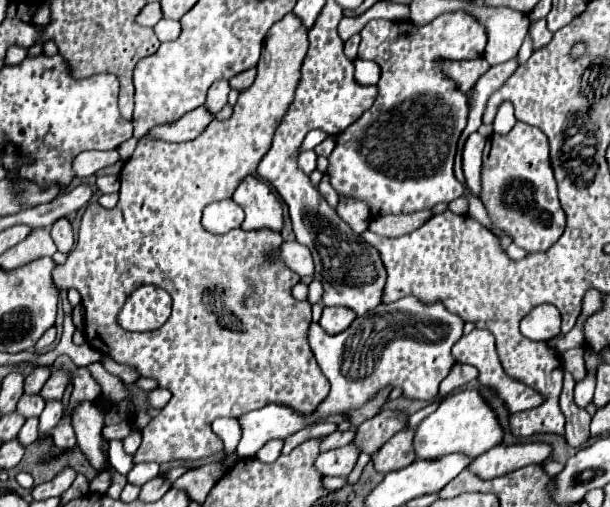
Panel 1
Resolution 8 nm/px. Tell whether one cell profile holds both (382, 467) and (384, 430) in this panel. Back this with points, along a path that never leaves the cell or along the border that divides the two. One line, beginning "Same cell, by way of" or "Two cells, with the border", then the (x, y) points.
Two cells, with the border (372, 456), (377, 454), (391, 437), (394, 437), (399, 431), (408, 428)

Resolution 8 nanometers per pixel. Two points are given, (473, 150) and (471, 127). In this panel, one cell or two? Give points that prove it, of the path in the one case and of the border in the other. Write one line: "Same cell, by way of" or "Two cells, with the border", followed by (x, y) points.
Two cells, with the border (465, 184), (462, 153), (465, 143), (467, 142), (467, 139), (473, 133), (477, 132)

